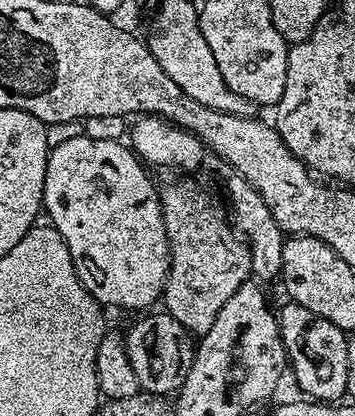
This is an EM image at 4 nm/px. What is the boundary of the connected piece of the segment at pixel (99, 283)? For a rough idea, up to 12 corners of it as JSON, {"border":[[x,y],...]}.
{"border":[[66,139],[43,209],[100,305],[145,309],[171,266],[126,144]]}

